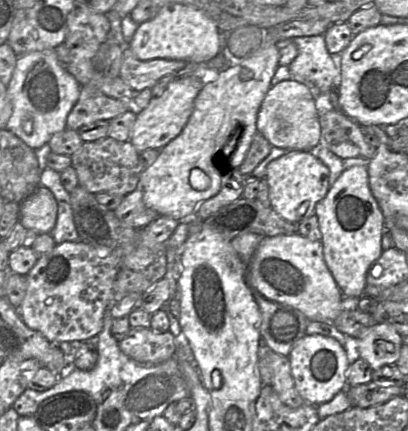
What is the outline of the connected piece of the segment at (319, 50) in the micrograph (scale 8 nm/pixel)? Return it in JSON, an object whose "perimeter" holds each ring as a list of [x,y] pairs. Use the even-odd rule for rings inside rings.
{"perimeter":[[[323,35],[294,37],[279,41],[281,50],[294,42],[298,48],[297,57],[288,65],[291,80],[312,85],[321,93],[329,93],[334,87],[337,92],[340,83],[340,68],[336,68],[333,56],[328,52]]]}

